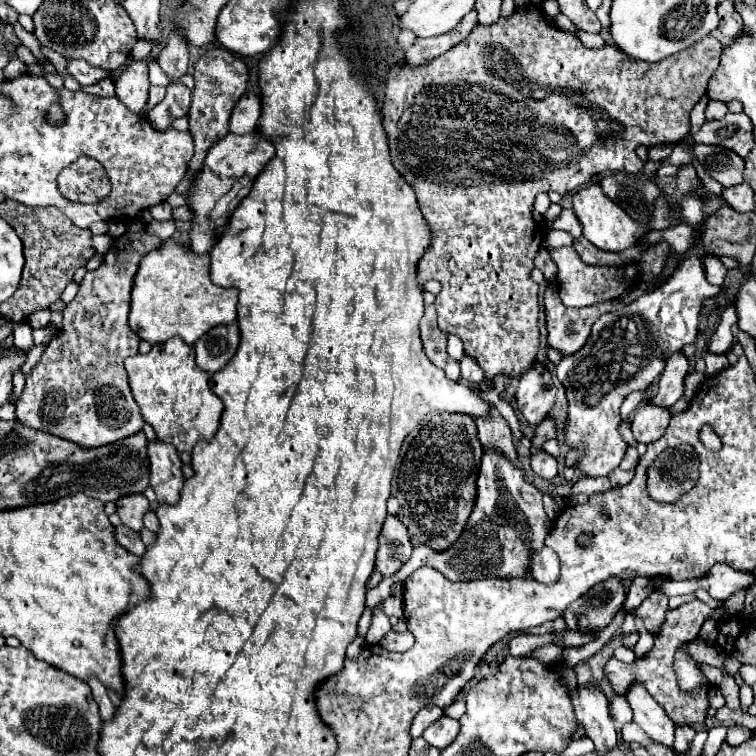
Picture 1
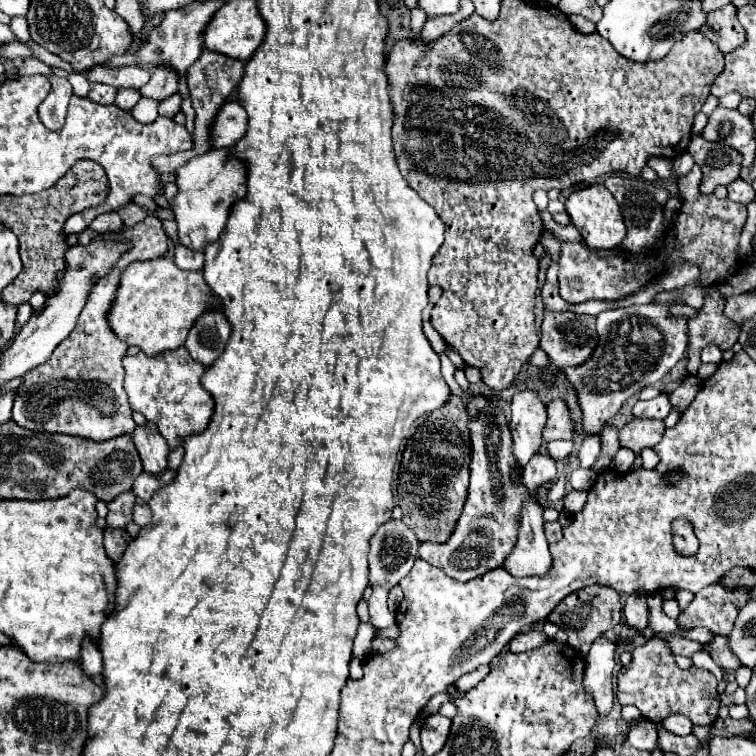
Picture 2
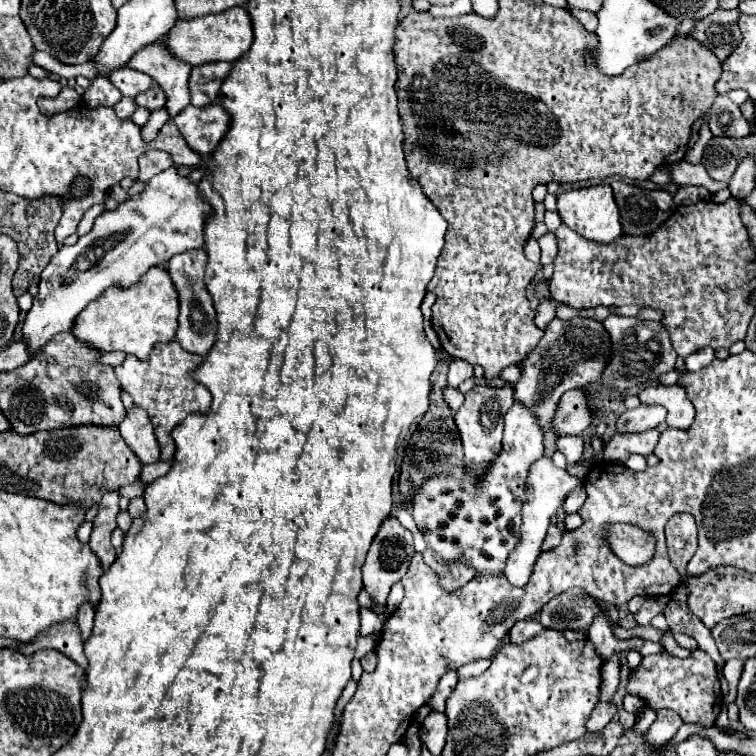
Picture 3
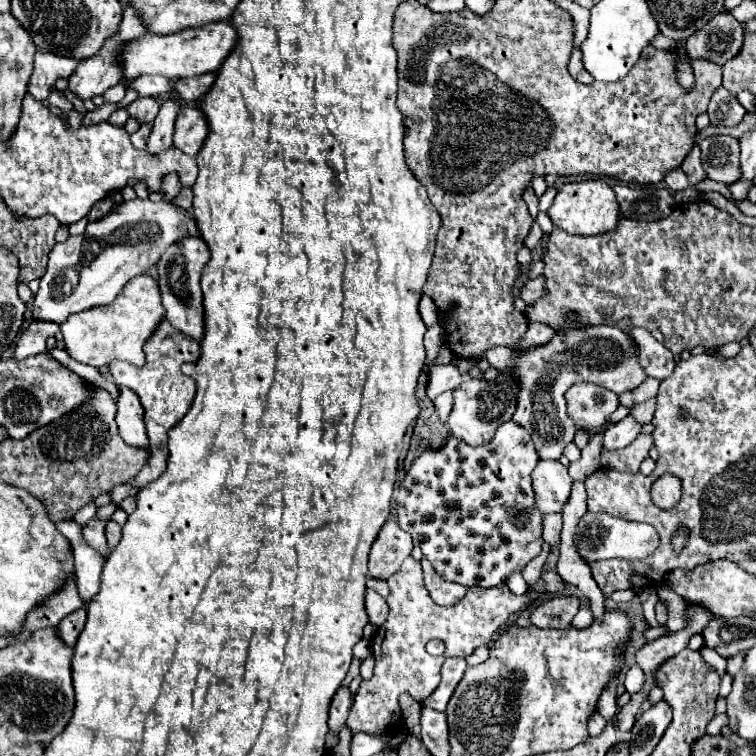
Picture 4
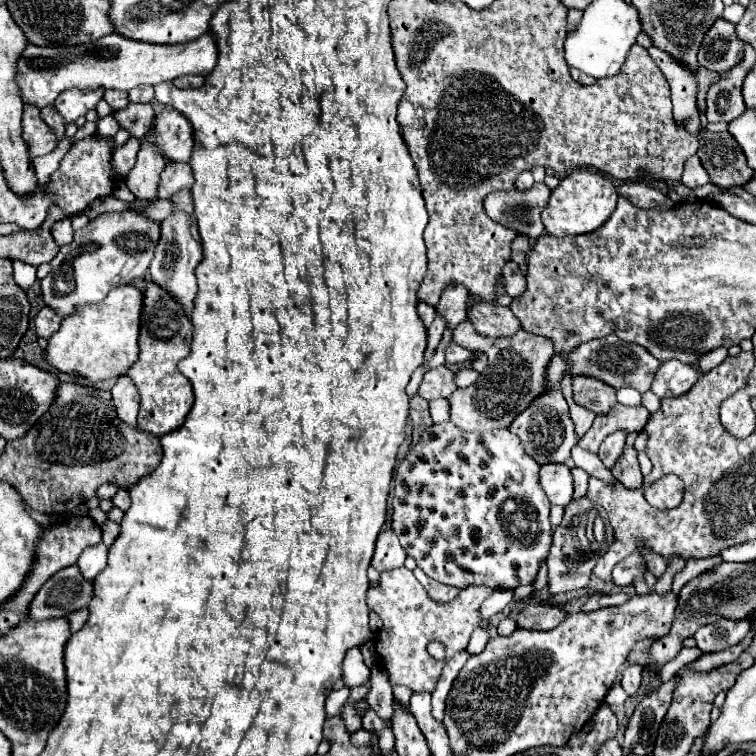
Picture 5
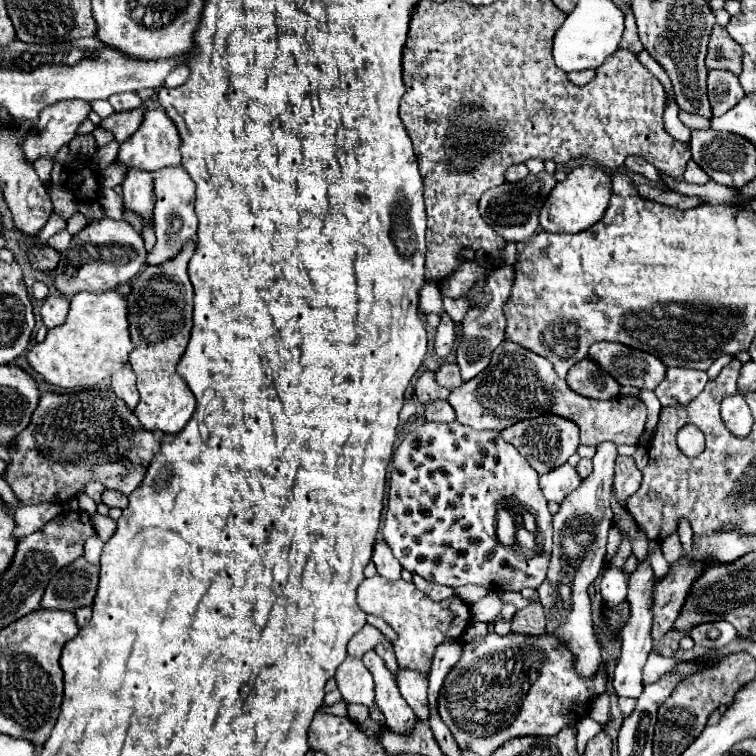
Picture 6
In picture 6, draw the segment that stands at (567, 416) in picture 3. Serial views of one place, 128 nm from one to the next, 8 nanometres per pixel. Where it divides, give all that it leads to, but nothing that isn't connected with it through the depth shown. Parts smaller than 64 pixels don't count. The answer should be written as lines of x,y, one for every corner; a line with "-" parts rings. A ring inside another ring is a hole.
590,358
580,360
568,372
566,382
576,394
588,396
592,400
612,400
612,396
618,396
620,392
618,382
608,372
598,368
598,364

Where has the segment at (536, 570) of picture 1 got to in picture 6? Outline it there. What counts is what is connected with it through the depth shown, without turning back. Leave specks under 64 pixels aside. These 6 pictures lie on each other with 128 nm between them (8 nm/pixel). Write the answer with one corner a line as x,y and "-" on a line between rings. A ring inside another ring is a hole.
562,464
560,468
554,468
552,472
546,472
540,476
540,488
546,496
546,500
562,502
570,492
574,492
582,484
580,476
570,464
-
490,592
488,596
484,596
484,598
478,600
476,604
472,604
472,606
470,606
470,612
472,612
472,618
474,618
474,620
492,624
492,622
500,616
502,606
504,606
504,602
502,602
500,594
498,594
498,592

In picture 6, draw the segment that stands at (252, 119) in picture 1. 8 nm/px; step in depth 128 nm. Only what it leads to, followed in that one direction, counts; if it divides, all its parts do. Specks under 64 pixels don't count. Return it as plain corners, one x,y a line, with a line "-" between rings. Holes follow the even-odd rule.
162,108
144,114
142,126
130,136
130,140
126,140
126,142
120,144
118,160
124,162
124,164
128,164
130,168
142,168
142,170
150,170
150,172
182,164
180,136
176,132
176,126
172,124
172,120
168,120
168,116
164,116

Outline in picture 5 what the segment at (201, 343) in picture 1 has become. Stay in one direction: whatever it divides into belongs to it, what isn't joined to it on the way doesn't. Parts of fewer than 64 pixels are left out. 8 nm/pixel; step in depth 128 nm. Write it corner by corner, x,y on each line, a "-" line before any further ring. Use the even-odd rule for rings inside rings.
180,190
170,200
174,202
174,214
162,222
162,238
156,246
156,254
154,254
154,260
150,264
150,276
152,276
154,284
160,284
160,288
164,288
172,294
172,298
184,308
184,314
190,318
190,314
194,310
194,298
198,292
194,270
200,264
204,250
202,250
202,244
198,240
194,240
190,230
188,230
192,214
194,214
190,192

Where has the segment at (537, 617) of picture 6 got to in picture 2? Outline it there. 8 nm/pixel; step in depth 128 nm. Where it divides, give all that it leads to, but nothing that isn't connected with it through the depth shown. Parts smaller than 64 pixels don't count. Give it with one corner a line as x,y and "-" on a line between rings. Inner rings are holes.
582,588
578,592
572,592
572,596
564,598
548,616
550,622
558,624
568,634
568,646
576,648
582,656
588,654
592,640
596,640
602,632
612,630
622,618
622,606
620,596
612,592
612,588
-
676,636
676,638
670,638
670,648
672,648
672,652
674,654
680,654
680,656
692,656
692,654
696,654
696,652
704,652
704,644
700,644
700,642
696,642
696,640
688,640
688,638
680,638
680,636

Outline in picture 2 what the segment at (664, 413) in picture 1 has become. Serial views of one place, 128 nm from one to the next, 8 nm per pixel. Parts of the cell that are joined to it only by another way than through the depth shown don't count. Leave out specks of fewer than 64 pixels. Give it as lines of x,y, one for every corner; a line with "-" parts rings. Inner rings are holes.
632,418
622,430
620,430
620,444
640,452
642,448
654,448
664,434
664,422
662,420
636,420

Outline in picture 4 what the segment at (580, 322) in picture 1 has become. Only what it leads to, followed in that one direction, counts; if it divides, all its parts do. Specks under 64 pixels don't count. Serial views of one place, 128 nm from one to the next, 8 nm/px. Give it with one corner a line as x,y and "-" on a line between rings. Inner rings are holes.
588,326
588,328
560,328
554,338
540,348
512,350
496,346
486,352
482,360
488,360
502,374
508,374
520,384
514,422
524,426
540,454
540,458
558,460
564,446
574,438
574,422
566,414
564,394
576,382
592,382
608,388
616,394
624,390
634,390
644,378
644,370
636,360
636,346
632,340
616,326

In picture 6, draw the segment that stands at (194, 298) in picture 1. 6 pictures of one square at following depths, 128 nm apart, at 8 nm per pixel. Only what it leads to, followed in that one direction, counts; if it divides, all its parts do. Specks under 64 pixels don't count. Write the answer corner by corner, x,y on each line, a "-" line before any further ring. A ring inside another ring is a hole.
118,290
102,294
80,292
70,300
66,322
48,330
46,340
28,352
28,362
54,386
88,388
124,368
124,364
130,362
132,348
134,344
128,332
128,298

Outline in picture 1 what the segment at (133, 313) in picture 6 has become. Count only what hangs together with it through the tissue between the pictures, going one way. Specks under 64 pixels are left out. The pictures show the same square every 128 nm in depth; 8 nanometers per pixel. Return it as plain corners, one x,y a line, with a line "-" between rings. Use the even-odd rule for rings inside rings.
176,336
164,344
154,344
148,354
126,358
124,366
134,400
138,402
144,420
153,427
160,440
174,444
178,452
192,452
198,440
210,442
212,436
216,436
224,404
212,392
210,376
198,368
194,360
194,346
184,344
184,340

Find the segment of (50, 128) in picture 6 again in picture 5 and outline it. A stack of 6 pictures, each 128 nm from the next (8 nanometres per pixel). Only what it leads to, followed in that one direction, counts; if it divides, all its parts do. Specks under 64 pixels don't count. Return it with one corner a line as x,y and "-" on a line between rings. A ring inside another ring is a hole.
96,88
96,92
76,92
76,90
68,90
64,94
60,94
54,102
54,106
60,110
64,122
74,122
78,116
84,116
88,110
92,110
102,98
100,88

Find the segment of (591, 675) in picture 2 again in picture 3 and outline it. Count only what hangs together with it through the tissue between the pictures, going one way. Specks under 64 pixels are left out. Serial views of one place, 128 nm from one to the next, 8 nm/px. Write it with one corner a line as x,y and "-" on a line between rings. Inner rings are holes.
596,616
590,632
588,632
588,640
592,640
594,648
596,648
596,654
608,662
614,654
618,652
624,652
624,650
636,649
639,650
643,644
644,640
640,637
633,637
631,639
620,640
612,634
608,622
604,616

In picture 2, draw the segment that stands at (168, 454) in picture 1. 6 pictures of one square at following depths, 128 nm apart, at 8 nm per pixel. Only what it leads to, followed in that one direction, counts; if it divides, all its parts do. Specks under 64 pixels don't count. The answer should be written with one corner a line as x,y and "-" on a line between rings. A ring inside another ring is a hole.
148,422
146,426
136,426
134,444
142,458
144,472
150,476
160,476
168,468
168,442
160,436
156,424

